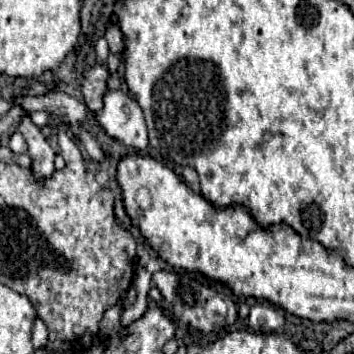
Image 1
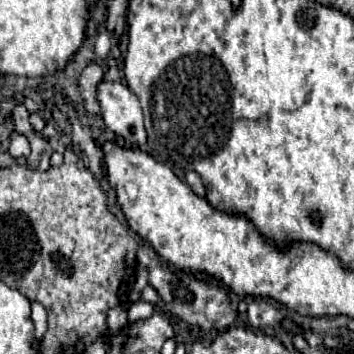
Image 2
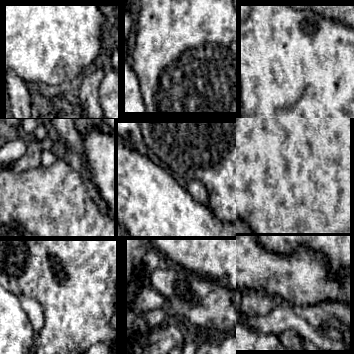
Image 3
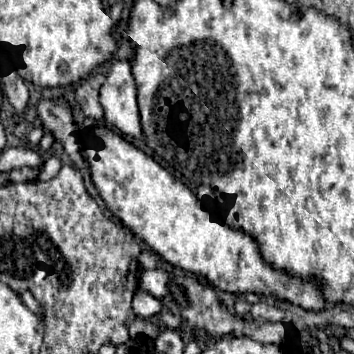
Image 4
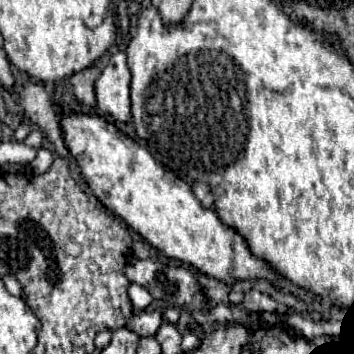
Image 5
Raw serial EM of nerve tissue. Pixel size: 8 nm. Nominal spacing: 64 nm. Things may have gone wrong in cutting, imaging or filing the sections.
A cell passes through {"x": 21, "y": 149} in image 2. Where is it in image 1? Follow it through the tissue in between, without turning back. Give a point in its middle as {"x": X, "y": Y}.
{"x": 17, "y": 143}

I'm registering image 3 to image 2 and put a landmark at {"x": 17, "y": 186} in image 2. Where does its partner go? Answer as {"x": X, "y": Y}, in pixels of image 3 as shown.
{"x": 12, "y": 186}

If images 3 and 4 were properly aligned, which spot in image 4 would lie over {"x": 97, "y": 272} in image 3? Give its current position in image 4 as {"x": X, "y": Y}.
{"x": 106, "y": 275}

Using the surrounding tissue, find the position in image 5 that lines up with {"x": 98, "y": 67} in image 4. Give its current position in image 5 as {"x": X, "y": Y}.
{"x": 92, "y": 59}

